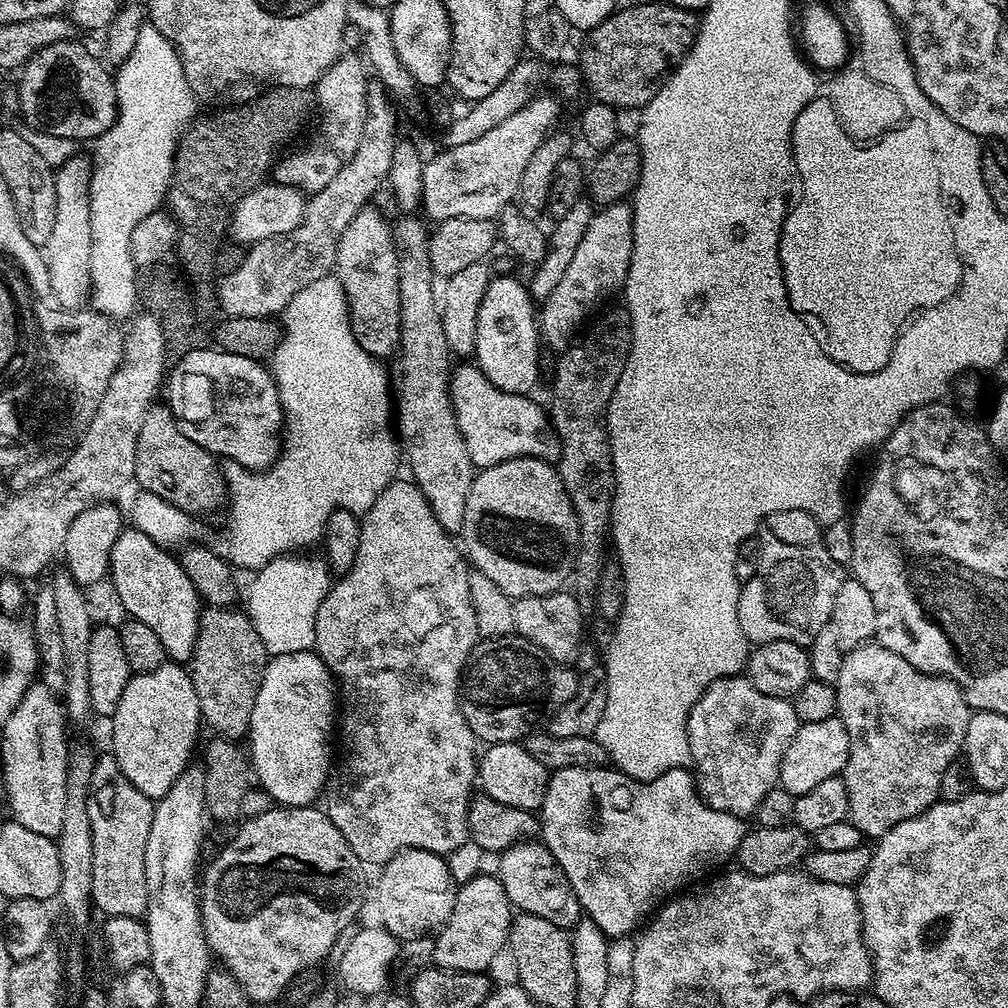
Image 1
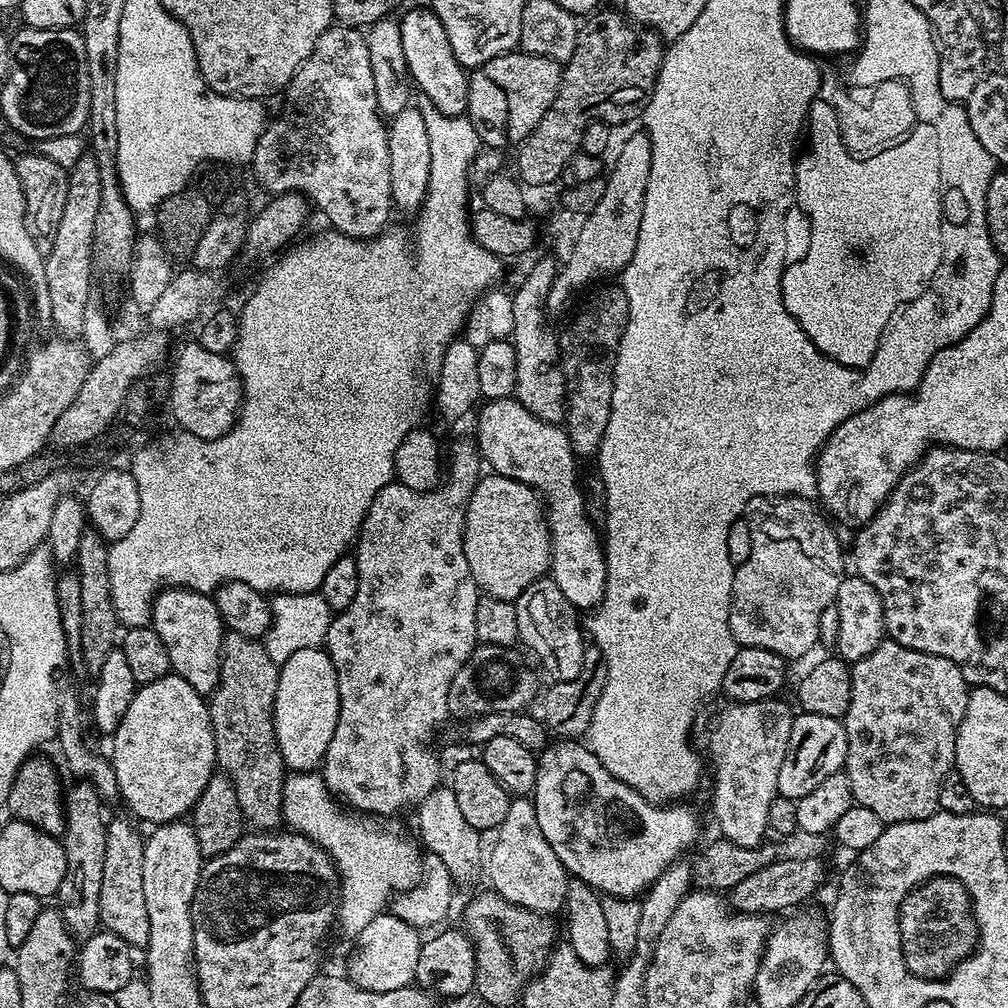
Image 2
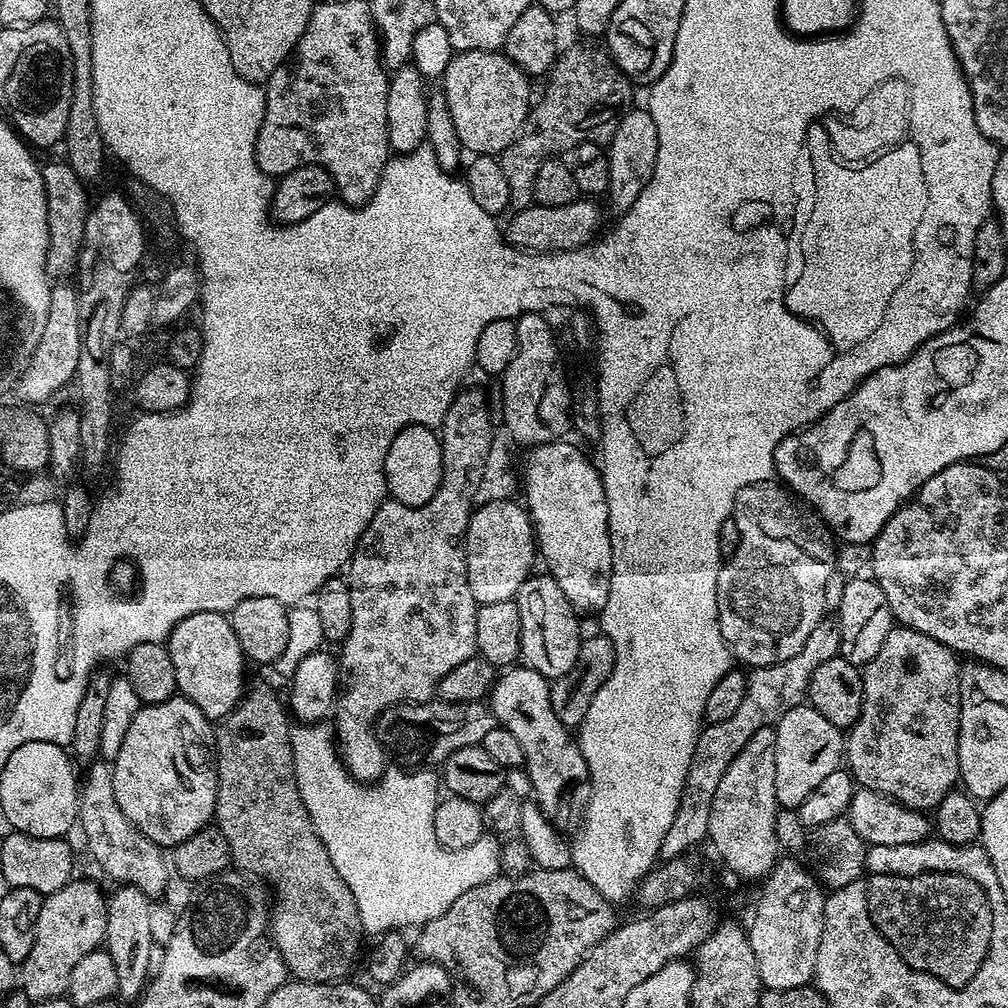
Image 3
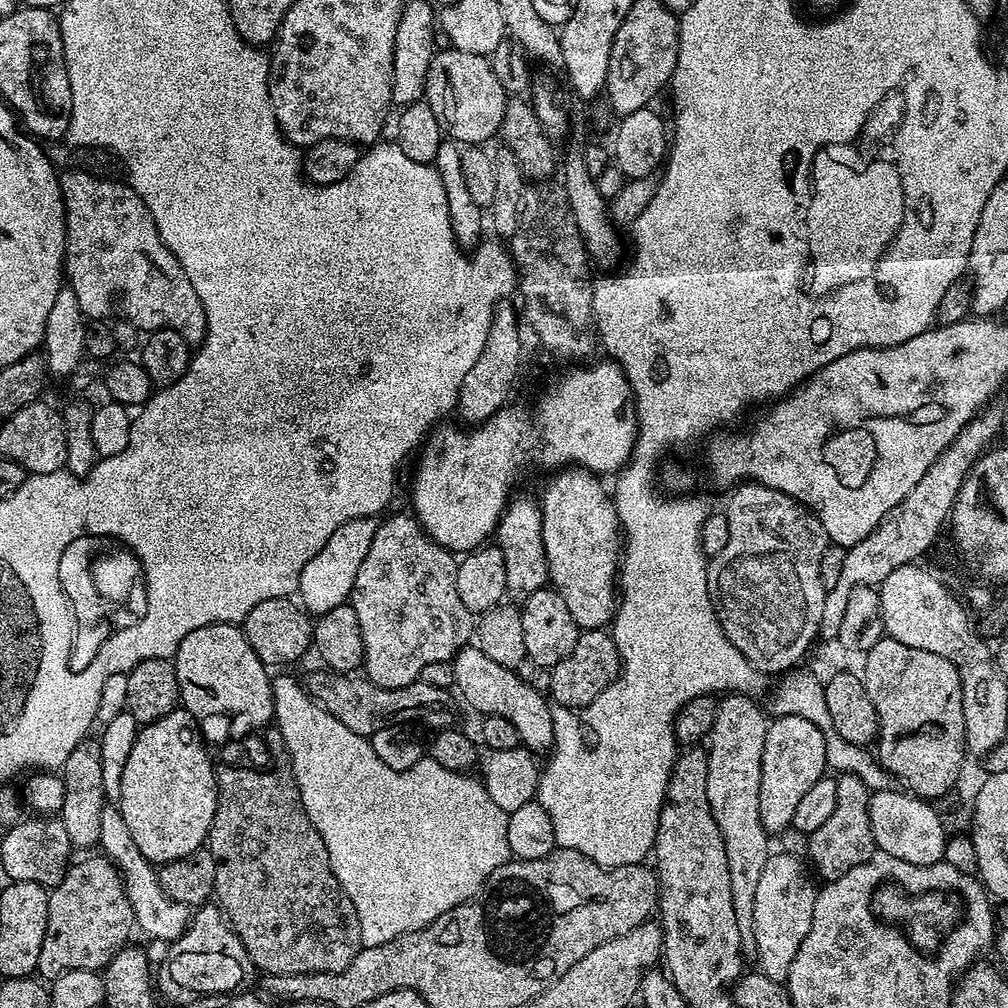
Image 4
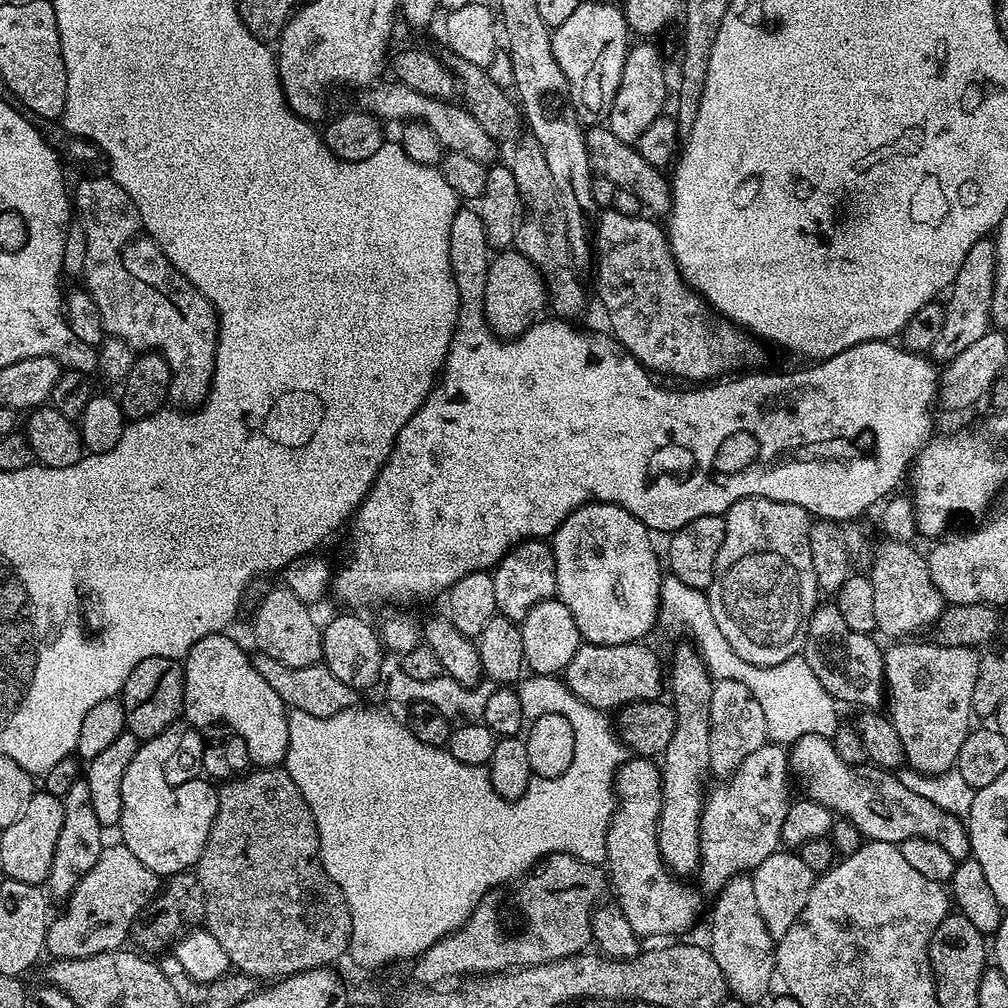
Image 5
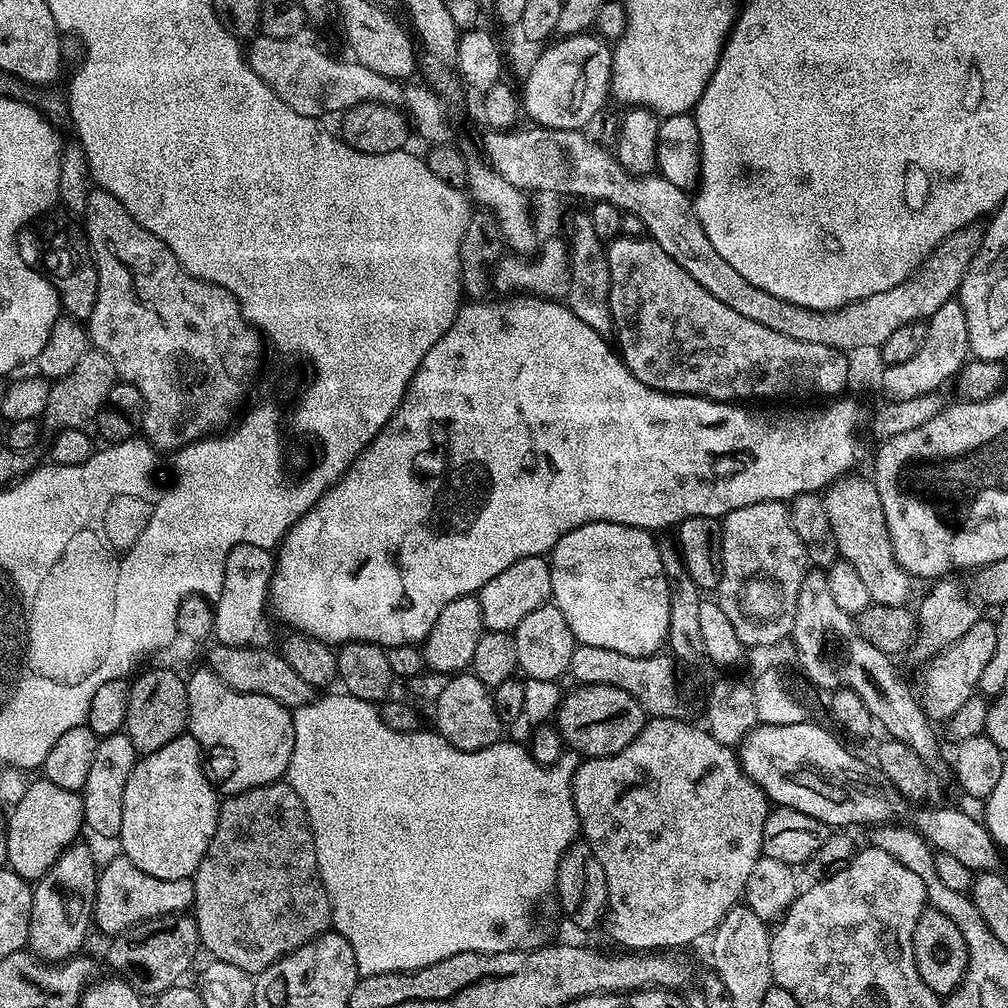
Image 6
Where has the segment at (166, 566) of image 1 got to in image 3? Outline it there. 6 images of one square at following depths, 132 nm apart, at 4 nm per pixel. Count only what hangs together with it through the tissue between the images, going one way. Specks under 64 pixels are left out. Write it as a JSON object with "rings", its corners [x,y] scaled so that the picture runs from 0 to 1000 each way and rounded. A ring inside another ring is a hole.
{"rings":[[[201,607],[181,613],[181,617],[177,617],[167,630],[165,642],[173,657],[178,689],[192,696],[192,700],[196,700],[196,704],[211,716],[221,715],[227,706],[234,703],[244,686],[244,652],[240,641],[236,641],[229,614],[223,608]]]}

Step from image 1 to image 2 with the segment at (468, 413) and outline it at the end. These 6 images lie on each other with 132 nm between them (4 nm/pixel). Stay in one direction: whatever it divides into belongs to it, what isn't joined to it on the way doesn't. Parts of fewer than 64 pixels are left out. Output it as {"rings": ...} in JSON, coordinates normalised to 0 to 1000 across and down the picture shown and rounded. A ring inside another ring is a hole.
{"rings":[[[510,395],[498,397],[485,397],[479,402],[476,414],[472,417],[472,430],[470,436],[475,443],[479,459],[484,460],[489,469],[502,474],[510,474],[522,482],[526,482],[542,501],[544,509],[544,525],[548,535],[548,563],[546,574],[552,578],[554,585],[573,605],[590,605],[594,603],[599,595],[601,585],[601,554],[599,553],[599,542],[596,529],[587,521],[583,513],[583,504],[579,501],[579,488],[575,485],[575,468],[571,465],[573,453],[567,447],[563,430],[556,421],[538,419],[522,407]]]}

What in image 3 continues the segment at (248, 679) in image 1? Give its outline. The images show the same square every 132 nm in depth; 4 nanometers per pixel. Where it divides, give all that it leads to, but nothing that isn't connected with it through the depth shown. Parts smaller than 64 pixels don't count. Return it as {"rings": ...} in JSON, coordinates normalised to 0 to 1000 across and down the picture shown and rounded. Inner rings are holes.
{"rings":[[[258,679],[255,683],[247,682],[234,703],[222,711],[214,726],[212,817],[224,831],[229,856],[237,864],[261,875],[272,886],[268,928],[287,965],[296,972],[328,976],[340,973],[344,969],[341,967],[352,958],[357,932],[362,932],[363,926],[355,907],[355,895],[351,895],[347,879],[339,875],[339,867],[331,863],[331,855],[327,855],[327,847],[323,847],[323,839],[319,831],[315,831],[300,796],[292,768],[290,722],[286,710],[288,706],[283,695],[281,698],[274,691],[272,684]]]}

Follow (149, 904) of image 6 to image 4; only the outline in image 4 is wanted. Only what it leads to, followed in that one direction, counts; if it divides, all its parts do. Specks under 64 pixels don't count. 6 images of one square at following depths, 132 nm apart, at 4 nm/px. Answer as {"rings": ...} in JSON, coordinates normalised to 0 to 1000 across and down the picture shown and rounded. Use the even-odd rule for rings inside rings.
{"rings":[[[102,847],[77,853],[48,887],[46,931],[42,931],[42,946],[38,946],[36,959],[36,964],[48,974],[64,962],[102,962],[133,925],[130,896],[118,862]]]}

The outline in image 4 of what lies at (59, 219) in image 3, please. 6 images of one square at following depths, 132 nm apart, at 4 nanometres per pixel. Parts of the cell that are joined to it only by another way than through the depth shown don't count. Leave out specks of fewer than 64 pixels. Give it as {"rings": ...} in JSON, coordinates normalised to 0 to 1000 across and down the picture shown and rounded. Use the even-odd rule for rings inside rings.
{"rings":[[[63,169],[59,172],[60,191],[63,197],[63,237],[63,273],[69,277],[69,285],[77,294],[77,304],[81,304],[88,318],[107,315],[111,310],[111,294],[119,294],[115,302],[120,306],[122,316],[127,317],[135,326],[151,330],[159,325],[172,325],[188,343],[201,342],[204,331],[204,312],[188,276],[181,268],[177,256],[164,242],[159,240],[157,224],[145,208],[145,200],[122,178],[102,179],[91,171]]]}

